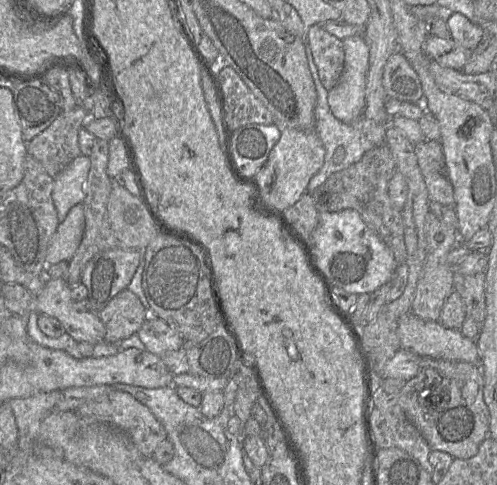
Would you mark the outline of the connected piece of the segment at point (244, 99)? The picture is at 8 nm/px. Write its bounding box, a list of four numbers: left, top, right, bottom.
[218,65,274,130]

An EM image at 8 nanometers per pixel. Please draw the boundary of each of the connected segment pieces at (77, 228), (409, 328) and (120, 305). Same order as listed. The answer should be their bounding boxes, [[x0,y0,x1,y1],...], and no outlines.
[[46,204,85,265],[397,311,481,367],[99,288,145,343]]

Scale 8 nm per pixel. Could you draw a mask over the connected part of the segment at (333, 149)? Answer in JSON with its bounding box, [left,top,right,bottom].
[304,38,392,194]

